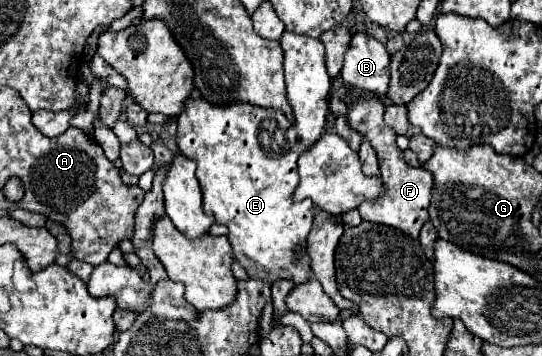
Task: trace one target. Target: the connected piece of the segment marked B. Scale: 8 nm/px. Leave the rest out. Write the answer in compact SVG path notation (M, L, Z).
M355 33L345 53L341 79L351 89L383 97L389 89L389 63L383 43L367 33Z

